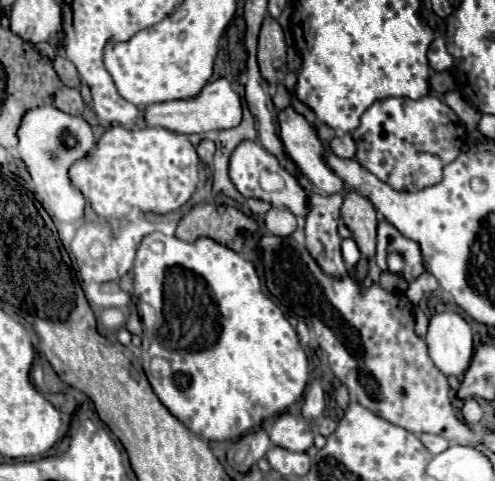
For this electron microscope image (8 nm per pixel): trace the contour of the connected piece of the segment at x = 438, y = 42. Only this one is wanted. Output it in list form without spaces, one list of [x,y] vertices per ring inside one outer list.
[[[437,36],[431,46],[429,46],[429,66],[435,72],[445,72],[453,66],[453,58],[445,48],[445,40],[441,36]]]

